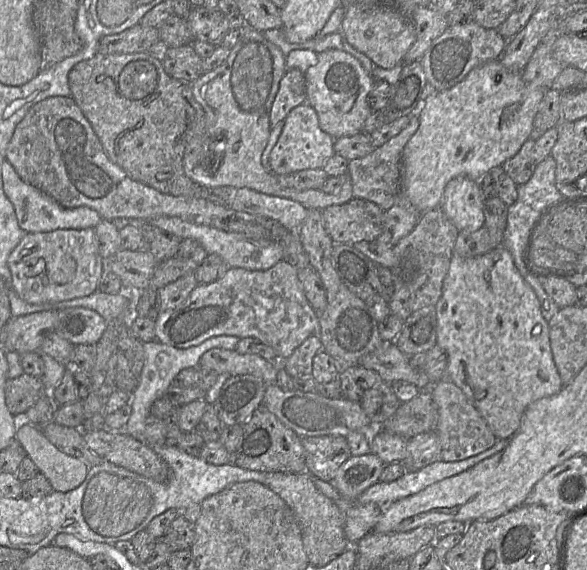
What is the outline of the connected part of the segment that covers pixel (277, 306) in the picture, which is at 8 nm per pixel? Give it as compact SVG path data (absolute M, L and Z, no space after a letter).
M282 260L265 271L229 268L218 280L198 284L179 305L161 311L155 319L156 341L189 348L221 335L253 337L271 346L284 361L308 337L318 336L318 314L308 302L297 276L297 268Z

